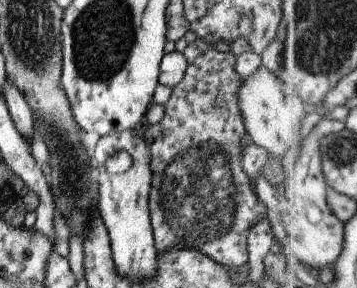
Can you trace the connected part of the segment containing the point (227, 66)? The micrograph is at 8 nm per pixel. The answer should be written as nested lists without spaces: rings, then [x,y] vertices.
[[[196,38],[193,43],[189,43],[184,50],[184,55],[189,63],[183,79],[172,88],[172,94],[164,105],[165,114],[164,117],[156,124],[147,126],[147,130],[144,133],[145,143],[149,147],[149,153],[151,153],[151,193],[149,193],[149,209],[150,209],[150,222],[153,227],[154,246],[158,250],[158,253],[165,253],[169,249],[197,249],[197,251],[203,252],[209,256],[219,266],[223,266],[227,269],[239,268],[245,265],[248,261],[247,256],[247,237],[250,230],[260,223],[265,217],[267,217],[268,210],[266,206],[259,200],[259,197],[255,194],[251,187],[251,180],[247,177],[243,170],[243,164],[241,162],[244,148],[250,141],[247,134],[244,120],[241,111],[238,107],[238,92],[243,86],[245,80],[243,80],[234,69],[236,59],[231,51],[222,53],[221,49],[217,49],[214,45],[205,43],[201,39]]]

